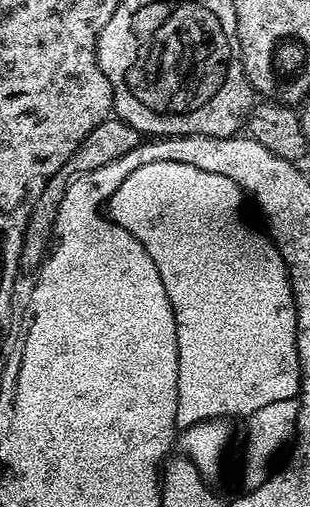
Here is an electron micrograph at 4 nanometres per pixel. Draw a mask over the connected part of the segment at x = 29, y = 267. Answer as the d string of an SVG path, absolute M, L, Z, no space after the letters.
M109 116L106 120L102 120L102 124L98 124L98 128L91 130L80 141L78 148L74 148L70 160L66 160L63 170L54 172L54 176L50 176L46 188L42 188L42 196L38 196L38 200L30 212L26 232L22 240L22 252L20 253L20 268L25 275L27 273L29 276L35 275L40 267L44 265L44 259L50 253L50 247L53 245L54 235L56 234L58 212L62 208L62 200L64 199L65 176L67 174L68 176L75 176L86 172L94 172L95 170L107 171L107 166L112 166L115 162L117 165L126 156L126 152L134 152L134 148L138 148L141 141L142 135L138 128L126 124L115 116Z

